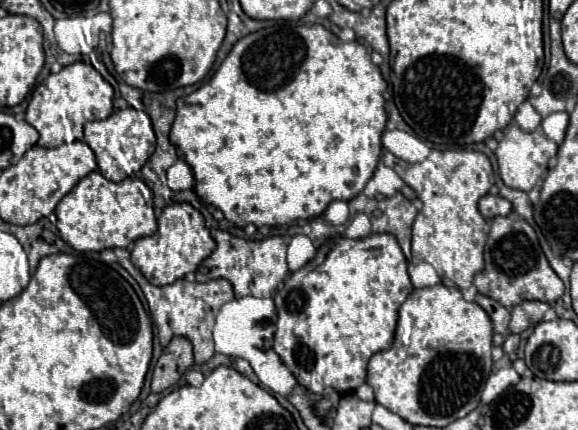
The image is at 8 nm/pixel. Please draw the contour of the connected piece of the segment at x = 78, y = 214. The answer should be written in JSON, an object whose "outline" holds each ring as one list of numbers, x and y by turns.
{"outline":[[98,171,88,173,56,207,56,227,64,243,76,251,102,251,130,247,136,239,156,233,156,213,152,191,144,181,128,177,120,183,108,181]]}

